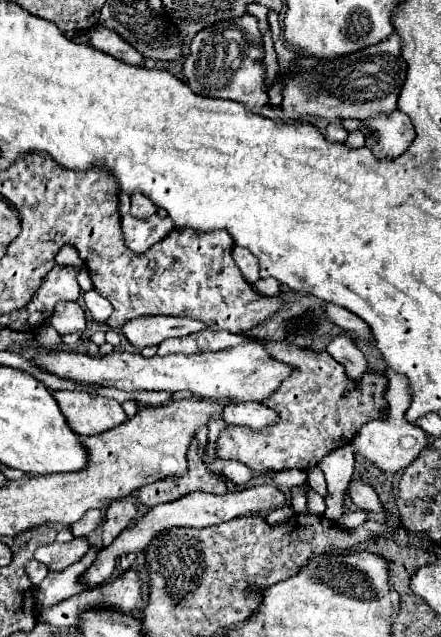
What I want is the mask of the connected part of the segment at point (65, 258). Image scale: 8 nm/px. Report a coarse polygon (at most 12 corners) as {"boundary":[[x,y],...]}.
{"boundary":[[62,247],[56,255],[58,265],[80,267],[80,255],[76,247]]}

